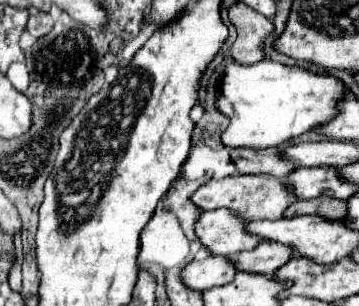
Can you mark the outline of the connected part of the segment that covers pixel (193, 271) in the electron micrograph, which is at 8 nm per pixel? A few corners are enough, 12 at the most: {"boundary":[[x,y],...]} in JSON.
{"boundary":[[224,256],[194,260],[182,280],[194,290],[224,286],[236,266]]}

